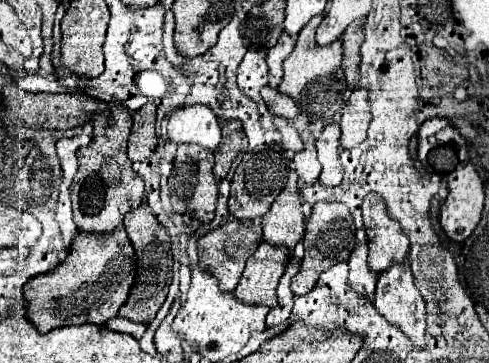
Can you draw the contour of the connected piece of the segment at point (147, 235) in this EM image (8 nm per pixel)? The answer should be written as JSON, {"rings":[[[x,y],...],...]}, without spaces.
{"rings":[[[146,201],[142,205],[130,209],[130,213],[126,213],[124,225],[126,225],[128,237],[134,245],[136,257],[138,257],[138,275],[132,285],[128,301],[120,309],[120,317],[126,317],[136,323],[150,323],[156,317],[158,309],[162,307],[162,303],[168,295],[168,287],[172,283],[174,259],[172,259],[172,249],[170,249],[170,235],[160,225],[156,213],[150,209],[150,205]]]}

